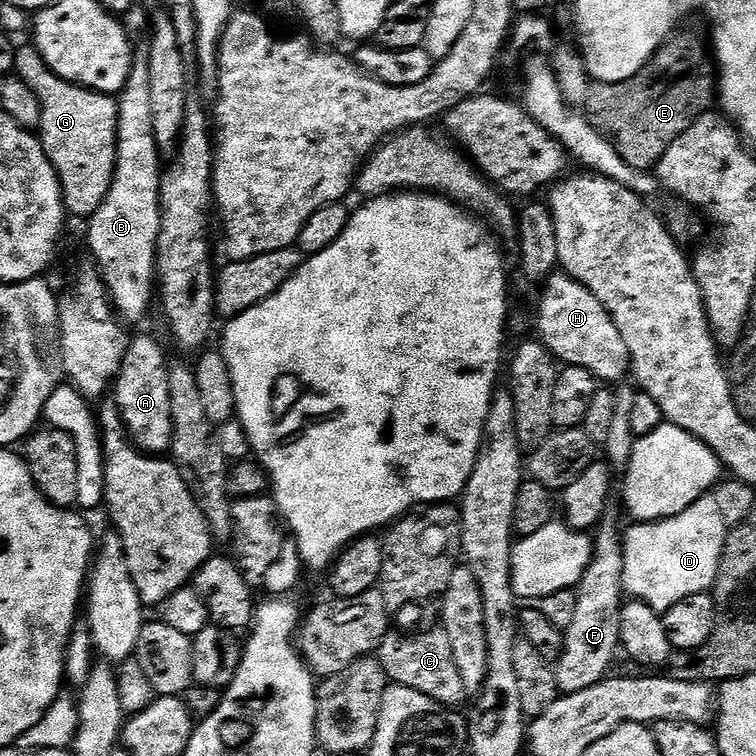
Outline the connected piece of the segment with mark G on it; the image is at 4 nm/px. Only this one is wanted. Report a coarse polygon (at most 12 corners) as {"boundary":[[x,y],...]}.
{"boundary":[[35,46],[14,72],[65,209],[91,218],[116,169],[117,101],[61,78]]}

